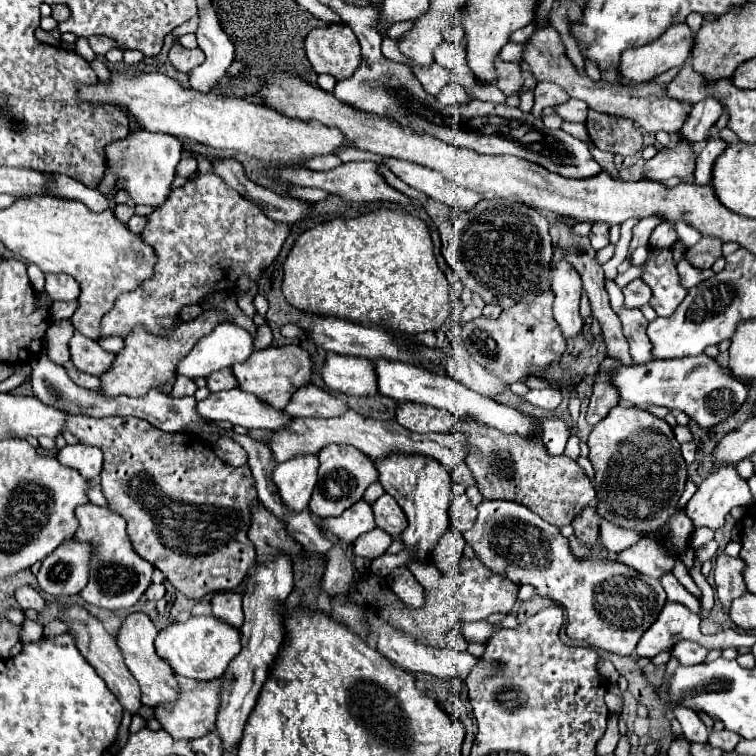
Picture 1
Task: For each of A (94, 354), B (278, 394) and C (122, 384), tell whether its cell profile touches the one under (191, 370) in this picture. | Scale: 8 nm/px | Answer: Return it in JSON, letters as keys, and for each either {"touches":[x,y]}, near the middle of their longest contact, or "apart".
{"A":"apart","B":{"touches":[243,361]},"C":{"touches":[197,342]}}

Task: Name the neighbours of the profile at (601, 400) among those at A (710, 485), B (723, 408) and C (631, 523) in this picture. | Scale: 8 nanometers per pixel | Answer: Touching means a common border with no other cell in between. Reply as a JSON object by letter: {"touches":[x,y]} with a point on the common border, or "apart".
{"A":"apart","B":{"touches":[615,384]},"C":{"touches":[607,414]}}

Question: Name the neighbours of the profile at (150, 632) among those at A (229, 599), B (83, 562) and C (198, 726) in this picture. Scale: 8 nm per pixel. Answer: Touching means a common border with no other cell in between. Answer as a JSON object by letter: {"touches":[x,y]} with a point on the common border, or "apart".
{"A":"apart","B":"apart","C":{"touches":[174,699]}}

